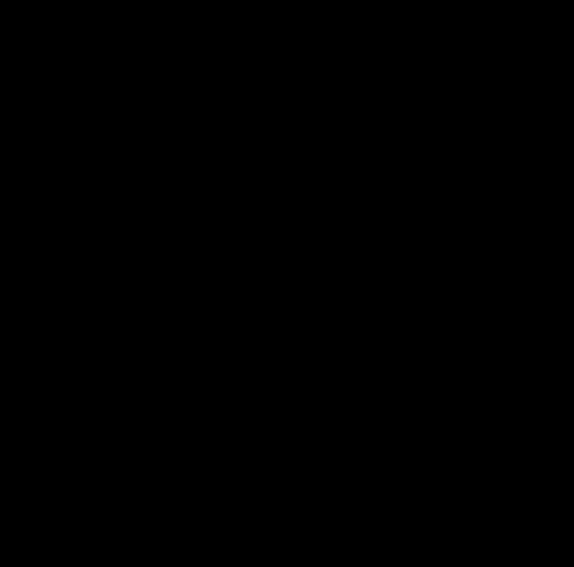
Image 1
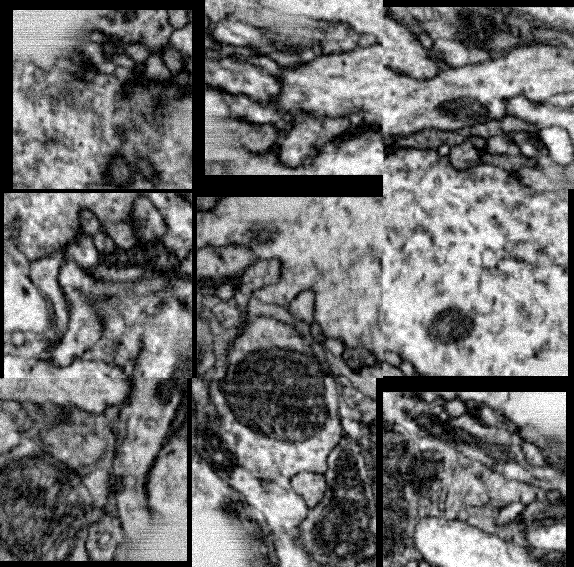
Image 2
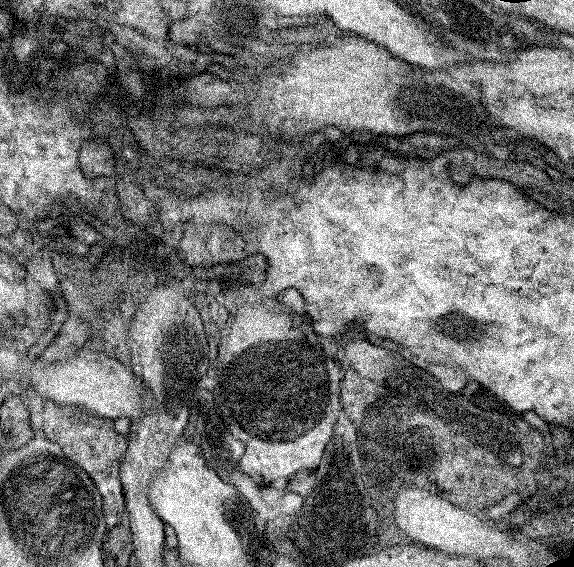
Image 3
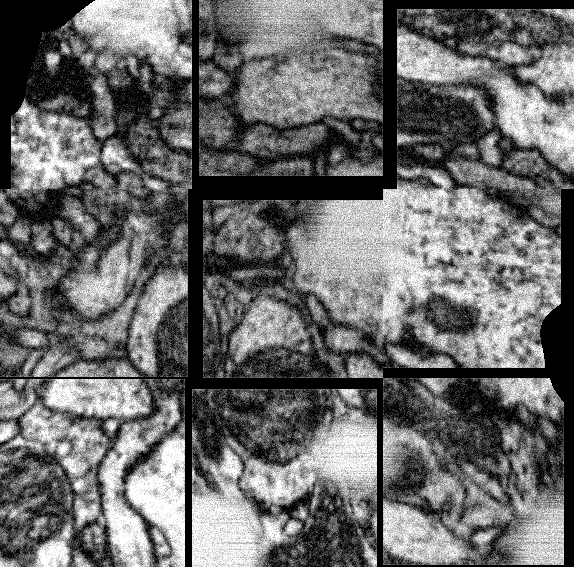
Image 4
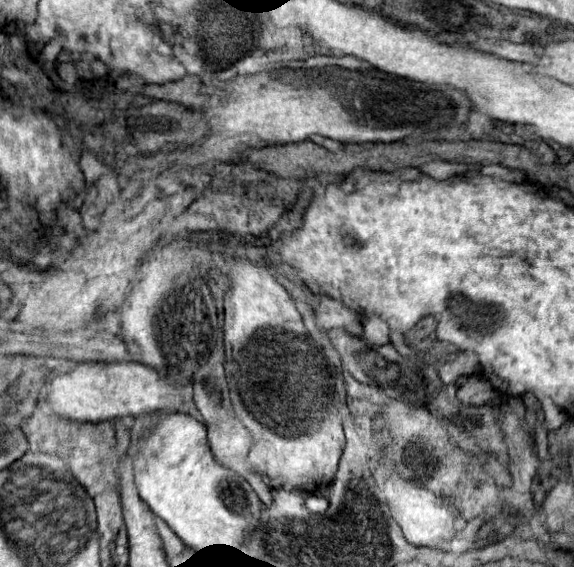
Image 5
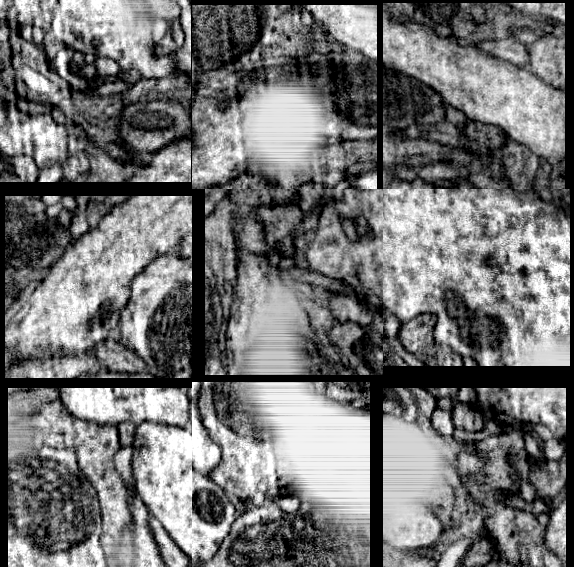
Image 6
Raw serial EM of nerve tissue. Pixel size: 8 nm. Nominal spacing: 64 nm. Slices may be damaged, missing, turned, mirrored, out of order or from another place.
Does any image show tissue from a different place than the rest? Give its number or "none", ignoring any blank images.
none

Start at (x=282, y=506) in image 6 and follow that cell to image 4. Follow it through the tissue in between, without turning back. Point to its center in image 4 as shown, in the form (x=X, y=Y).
(x=293, y=527)

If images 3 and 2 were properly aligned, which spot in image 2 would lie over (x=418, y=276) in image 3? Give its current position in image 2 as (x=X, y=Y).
(x=415, y=259)

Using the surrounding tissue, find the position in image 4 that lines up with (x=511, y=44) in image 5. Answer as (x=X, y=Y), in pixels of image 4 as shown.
(x=518, y=46)

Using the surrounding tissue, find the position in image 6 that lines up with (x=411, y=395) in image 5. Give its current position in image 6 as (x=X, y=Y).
(x=402, y=412)

